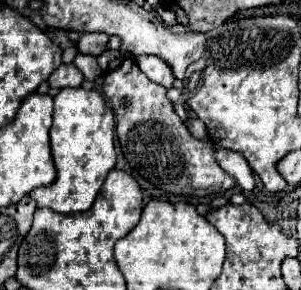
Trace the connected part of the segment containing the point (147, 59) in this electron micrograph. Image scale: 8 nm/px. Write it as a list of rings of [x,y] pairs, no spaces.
[[[143,55],[143,57],[137,57],[137,65],[139,69],[155,83],[163,85],[165,89],[171,89],[173,87],[173,73],[171,69],[167,67],[167,63],[163,63],[163,59],[159,57],[153,57],[153,55]]]

